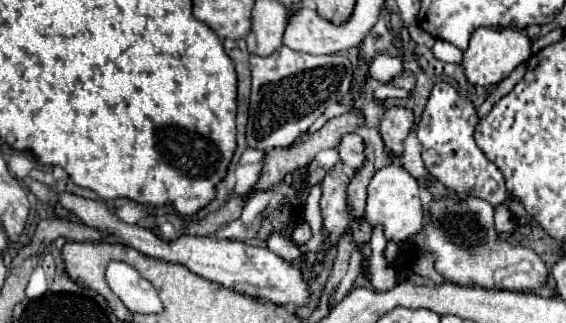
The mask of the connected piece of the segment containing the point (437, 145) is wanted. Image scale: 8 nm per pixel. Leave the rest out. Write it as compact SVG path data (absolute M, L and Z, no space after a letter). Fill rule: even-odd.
M446 81L436 83L430 91L422 119L416 127L416 135L422 145L422 159L428 171L460 199L478 197L488 201L492 207L498 207L508 201L508 189L500 169L480 151L474 141L476 123L478 113L474 103L462 97L454 85Z

